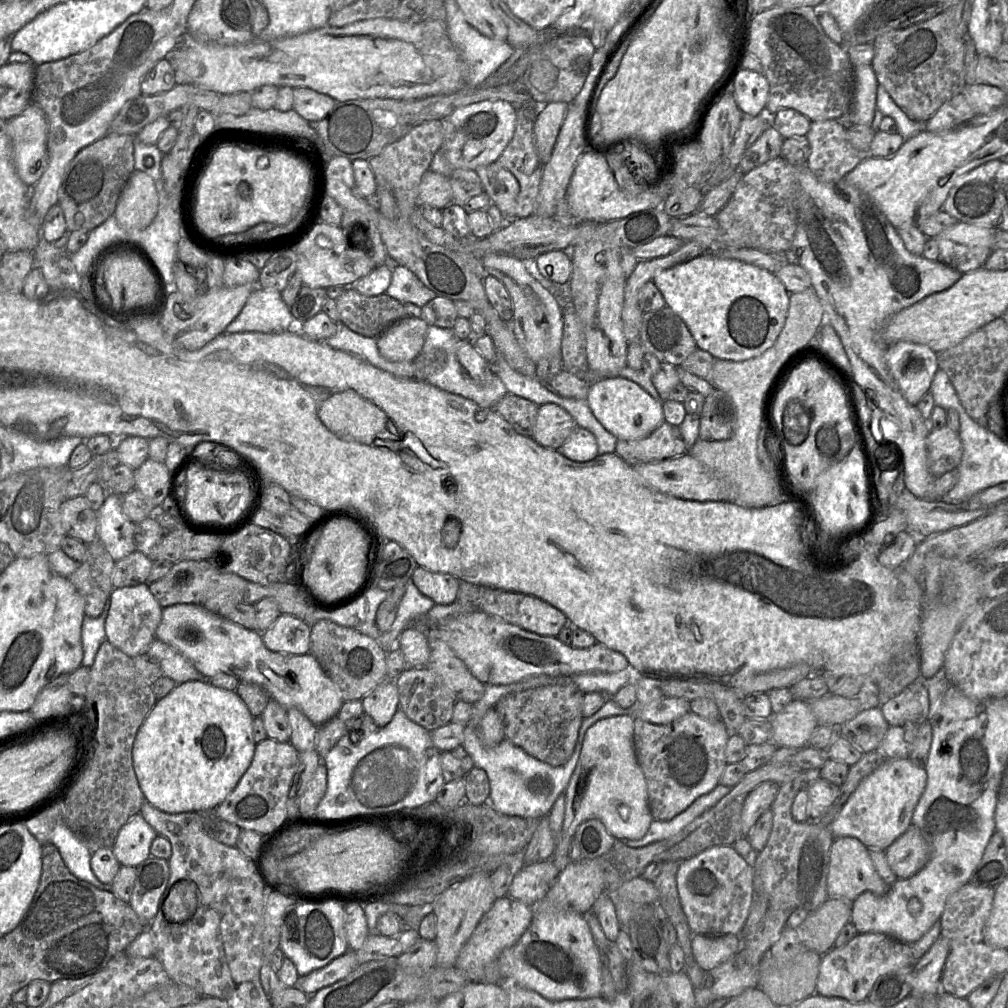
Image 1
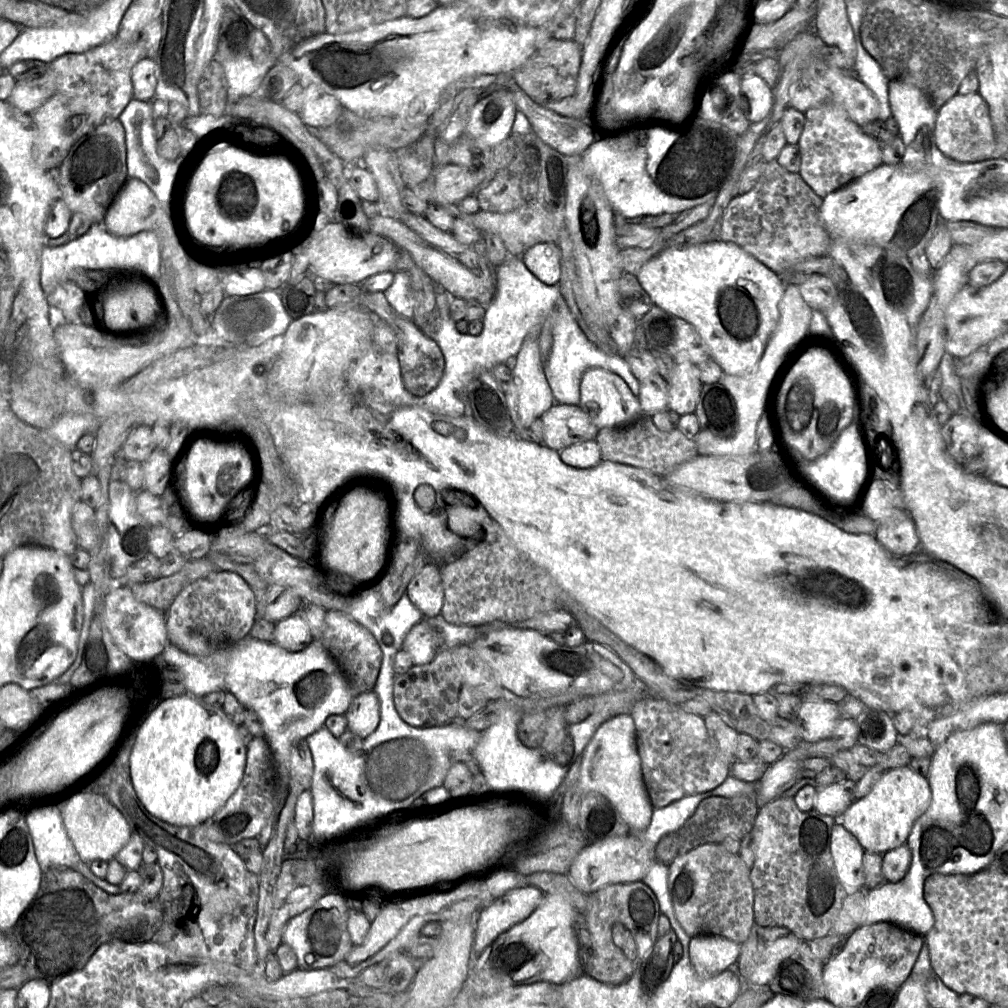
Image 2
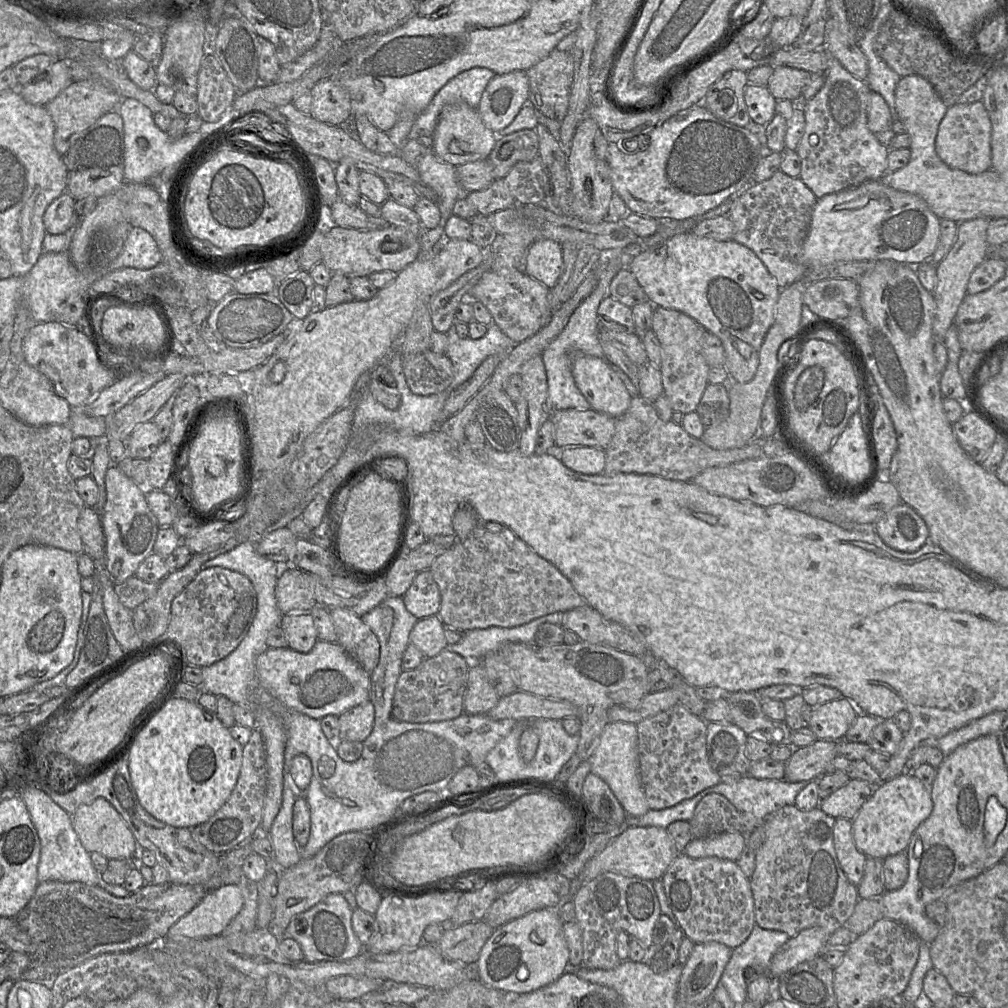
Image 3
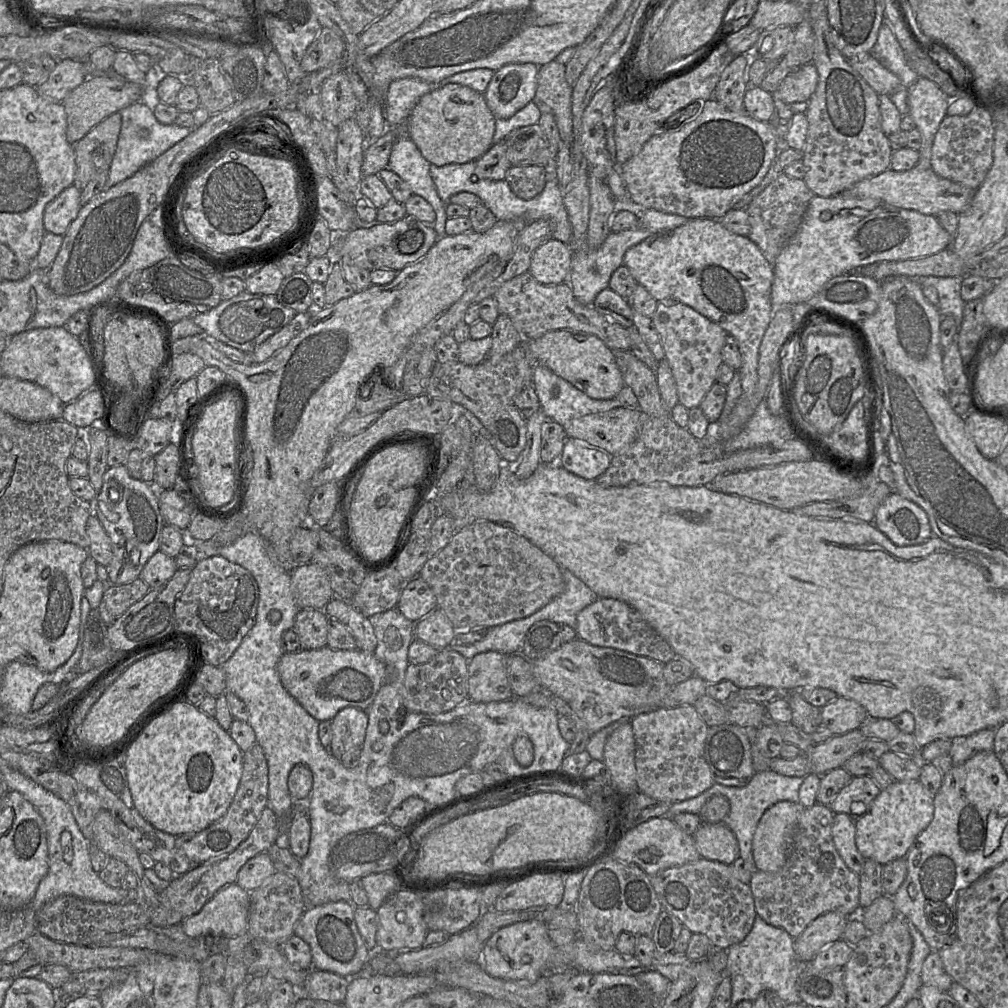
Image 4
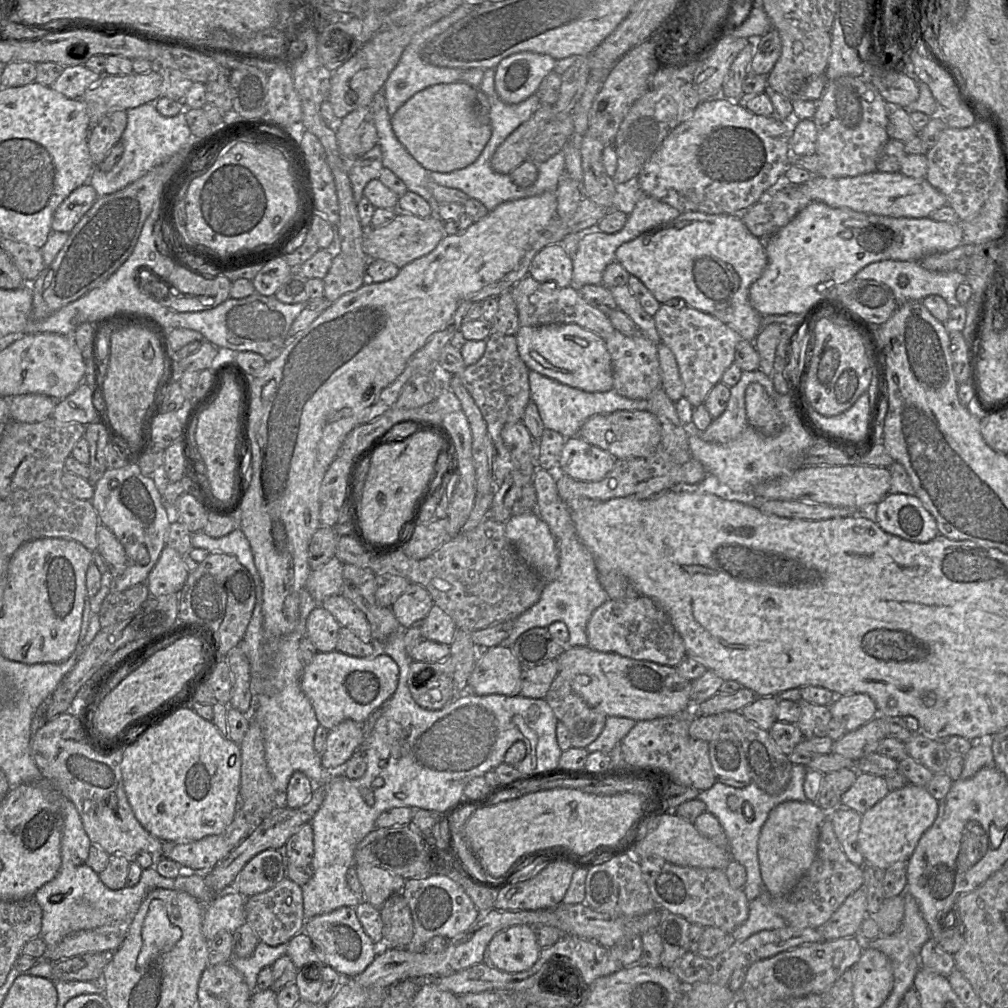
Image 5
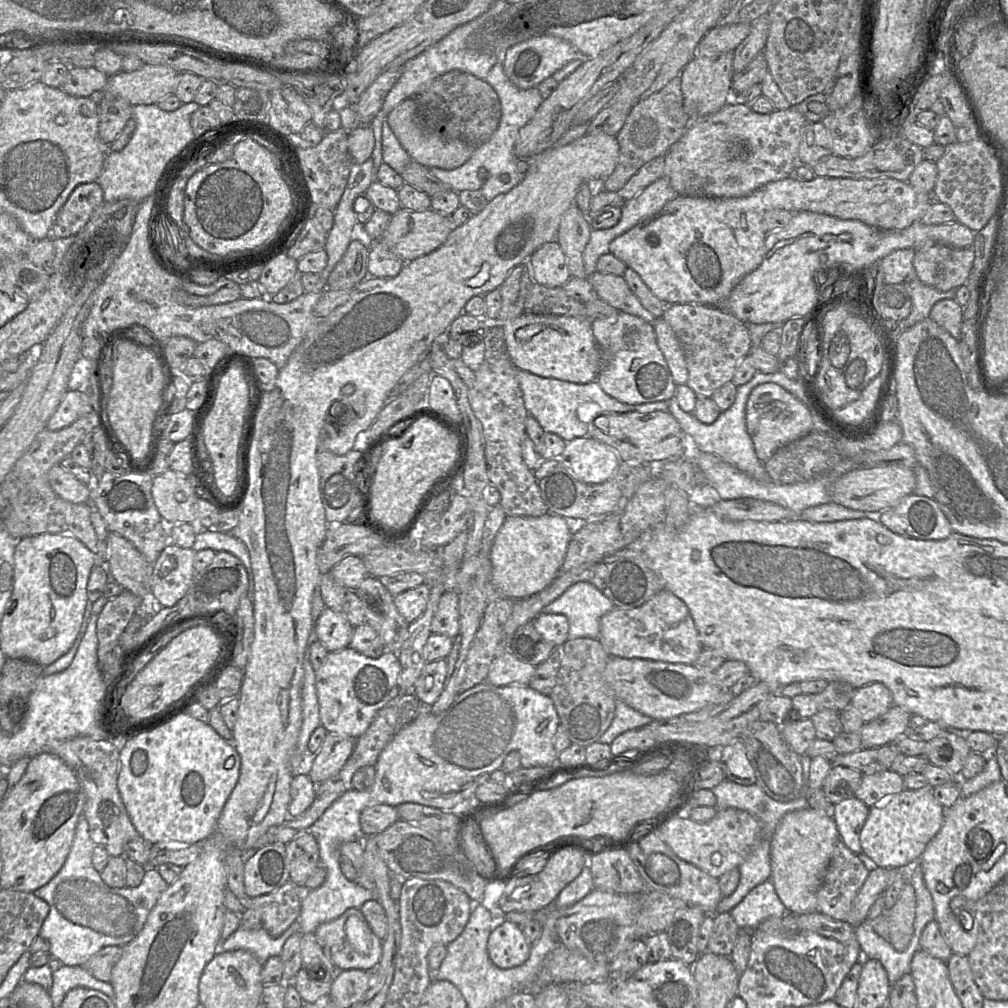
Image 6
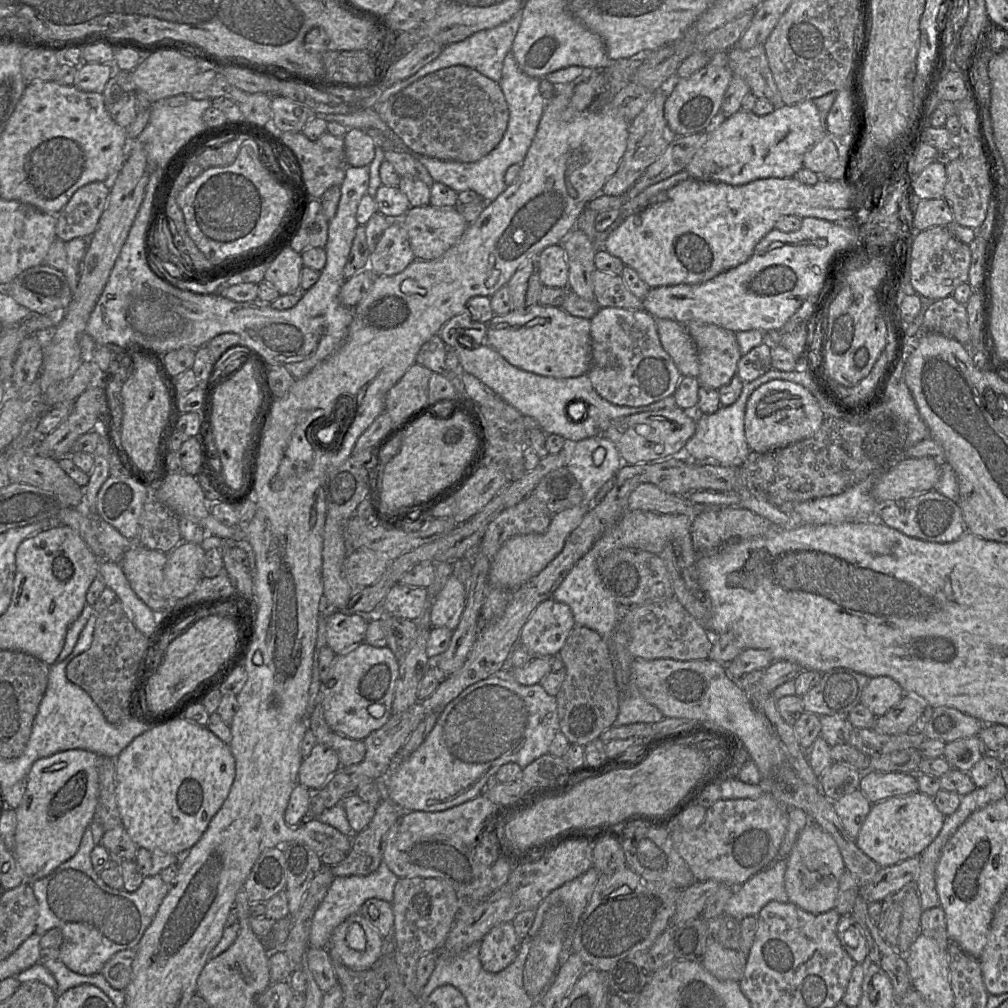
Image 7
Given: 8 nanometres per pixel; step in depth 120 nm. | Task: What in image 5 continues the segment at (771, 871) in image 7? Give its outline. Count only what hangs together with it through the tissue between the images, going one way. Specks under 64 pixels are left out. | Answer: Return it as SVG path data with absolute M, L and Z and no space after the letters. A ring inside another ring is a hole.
M765 890L749 902L749 914L746 921L733 932L734 941L742 941L763 931L786 927L787 922L777 915L771 906L771 895Z

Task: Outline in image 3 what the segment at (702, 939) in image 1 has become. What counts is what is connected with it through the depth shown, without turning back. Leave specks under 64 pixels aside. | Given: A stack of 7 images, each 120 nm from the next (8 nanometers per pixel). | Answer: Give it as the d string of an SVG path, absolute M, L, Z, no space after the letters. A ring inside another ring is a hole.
M718 942L696 943L678 983L680 1007L707 1003L720 983L732 949Z

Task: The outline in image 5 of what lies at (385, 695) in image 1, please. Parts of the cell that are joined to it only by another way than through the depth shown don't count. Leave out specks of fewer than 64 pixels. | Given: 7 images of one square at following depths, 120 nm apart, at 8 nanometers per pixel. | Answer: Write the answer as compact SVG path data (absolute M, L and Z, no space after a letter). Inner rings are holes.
M344 720L329 730L321 763L328 770L340 769L363 743L362 724Z

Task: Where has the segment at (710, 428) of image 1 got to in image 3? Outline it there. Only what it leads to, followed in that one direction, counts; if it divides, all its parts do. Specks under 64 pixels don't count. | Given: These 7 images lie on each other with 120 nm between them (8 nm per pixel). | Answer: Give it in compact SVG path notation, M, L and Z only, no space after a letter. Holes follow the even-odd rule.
M709 383L704 390L696 412L705 428L724 420L729 413L729 393L723 384Z

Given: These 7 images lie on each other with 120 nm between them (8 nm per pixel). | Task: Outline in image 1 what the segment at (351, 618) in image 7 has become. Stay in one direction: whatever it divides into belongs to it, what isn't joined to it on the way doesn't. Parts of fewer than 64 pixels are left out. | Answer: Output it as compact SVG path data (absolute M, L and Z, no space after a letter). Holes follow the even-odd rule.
M281 613L261 635L273 652L303 655L310 651L311 625L292 615Z

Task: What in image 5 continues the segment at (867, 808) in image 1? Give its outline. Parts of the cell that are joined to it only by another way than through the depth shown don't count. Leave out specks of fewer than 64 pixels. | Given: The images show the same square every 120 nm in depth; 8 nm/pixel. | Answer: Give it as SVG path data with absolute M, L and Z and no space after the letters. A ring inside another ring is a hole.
M908 783L900 789L889 791L862 815L858 842L865 863L882 870L893 865L906 864L922 835L936 820L938 811L939 801L932 797L925 786Z

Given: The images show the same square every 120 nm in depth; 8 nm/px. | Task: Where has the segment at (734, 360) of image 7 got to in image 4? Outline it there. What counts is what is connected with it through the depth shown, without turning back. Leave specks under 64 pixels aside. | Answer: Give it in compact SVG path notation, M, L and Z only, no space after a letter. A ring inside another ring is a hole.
M677 301L658 302L652 321L676 382L679 403L689 410L699 407L716 383L717 370L723 364L722 348L727 332L690 306Z

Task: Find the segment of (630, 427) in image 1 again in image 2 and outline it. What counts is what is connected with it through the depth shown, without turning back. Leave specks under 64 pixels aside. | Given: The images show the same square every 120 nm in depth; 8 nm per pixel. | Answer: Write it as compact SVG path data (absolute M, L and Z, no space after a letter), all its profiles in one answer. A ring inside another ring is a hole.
M598 367L588 369L582 375L579 406L589 415L598 429L628 425L644 415L638 397L632 393L628 384L619 375Z

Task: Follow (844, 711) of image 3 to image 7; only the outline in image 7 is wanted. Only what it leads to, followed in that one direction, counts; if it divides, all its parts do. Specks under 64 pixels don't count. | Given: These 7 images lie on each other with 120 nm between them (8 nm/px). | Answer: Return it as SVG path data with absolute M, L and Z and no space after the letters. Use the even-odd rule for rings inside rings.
M878 676L870 678L862 692L860 703L878 718L898 704L904 695L904 690L893 678Z

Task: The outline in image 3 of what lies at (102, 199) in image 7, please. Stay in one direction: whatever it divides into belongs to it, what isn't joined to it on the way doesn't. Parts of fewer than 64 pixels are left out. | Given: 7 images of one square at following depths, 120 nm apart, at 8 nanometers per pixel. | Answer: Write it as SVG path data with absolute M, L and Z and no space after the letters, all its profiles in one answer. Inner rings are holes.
M65 191L54 199L43 215L44 228L48 234L71 233L74 229L75 199Z

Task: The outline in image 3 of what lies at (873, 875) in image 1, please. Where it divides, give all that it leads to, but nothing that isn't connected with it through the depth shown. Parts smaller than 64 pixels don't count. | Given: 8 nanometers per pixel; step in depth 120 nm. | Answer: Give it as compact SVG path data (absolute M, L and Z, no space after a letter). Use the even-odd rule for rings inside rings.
M836 818L833 841L839 864L848 880L858 885L864 874L867 856L856 848L852 835L852 821Z

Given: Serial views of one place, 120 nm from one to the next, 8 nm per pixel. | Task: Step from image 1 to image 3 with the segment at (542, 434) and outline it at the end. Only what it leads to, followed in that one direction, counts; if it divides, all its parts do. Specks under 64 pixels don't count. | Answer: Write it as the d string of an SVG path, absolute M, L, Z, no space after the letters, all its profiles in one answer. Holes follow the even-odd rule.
M553 410L555 445L561 448L586 446L605 450L614 435L616 418L594 411Z

